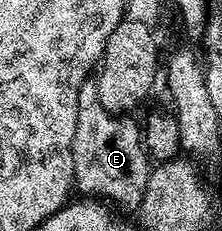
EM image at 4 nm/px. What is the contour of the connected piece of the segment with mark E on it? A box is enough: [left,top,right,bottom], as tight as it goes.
[72,81,152,209]

